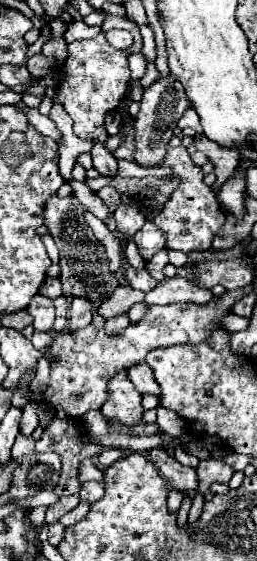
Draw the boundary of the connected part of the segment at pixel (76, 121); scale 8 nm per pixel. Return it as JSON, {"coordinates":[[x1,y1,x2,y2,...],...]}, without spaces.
{"coordinates":[[107,16,107,20,103,22,103,30,109,28,125,28,133,34,135,42,131,48,127,50,115,50,113,46,107,44,105,36,99,34,91,40,81,40,81,42,71,42,67,44,67,58,63,64,55,66,55,72,61,72,61,78,57,82,57,90,53,96,53,102,59,102,67,114,73,118,73,130,79,138,83,140,99,140,105,142,109,138,105,126,103,126,103,116,109,112,115,112,121,102,127,96,127,86,129,86,129,64,127,58,131,54,137,54,141,50,141,34,139,34,139,26,133,24,127,18,119,18,119,16]]}

